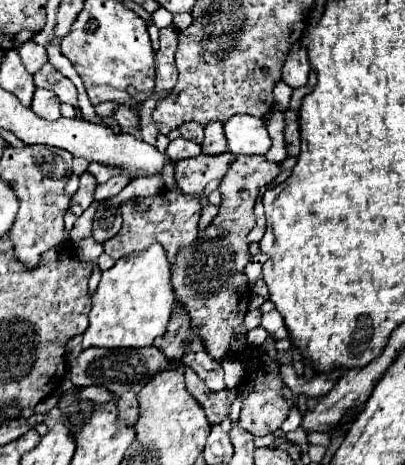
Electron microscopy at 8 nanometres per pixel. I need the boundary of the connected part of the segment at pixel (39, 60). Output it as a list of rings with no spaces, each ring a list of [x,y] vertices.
[[[27,40],[21,46],[19,56],[21,56],[21,60],[23,60],[23,64],[25,64],[29,74],[37,74],[43,68],[43,64],[47,64],[47,50],[45,50],[45,46],[39,46],[39,44],[31,42],[31,40]]]

